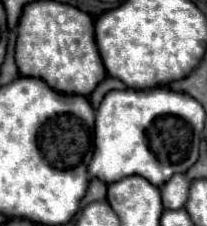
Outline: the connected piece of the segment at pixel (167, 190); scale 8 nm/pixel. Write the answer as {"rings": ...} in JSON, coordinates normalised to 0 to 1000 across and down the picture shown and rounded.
{"rings":[[[850,765],[802,819],[773,827],[792,925],[879,925],[908,872],[908,836],[918,836],[918,801],[899,792],[899,774]]]}

